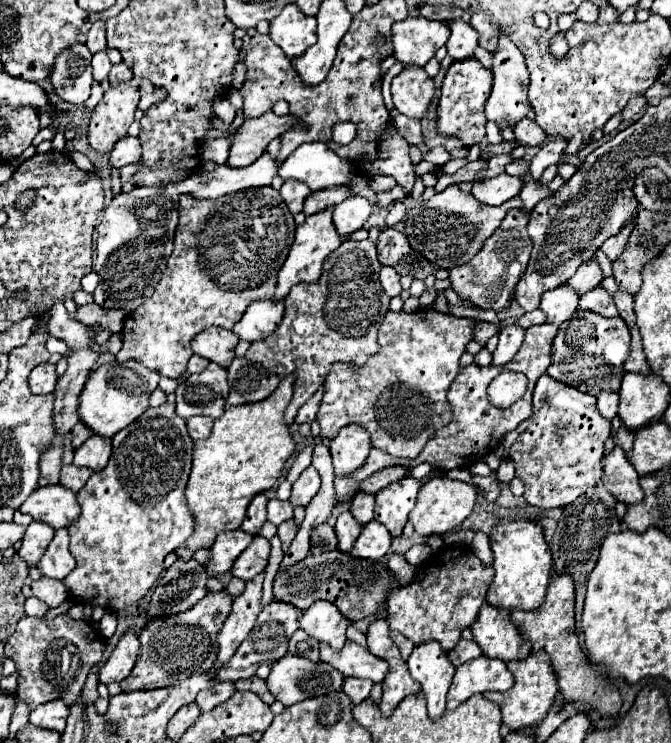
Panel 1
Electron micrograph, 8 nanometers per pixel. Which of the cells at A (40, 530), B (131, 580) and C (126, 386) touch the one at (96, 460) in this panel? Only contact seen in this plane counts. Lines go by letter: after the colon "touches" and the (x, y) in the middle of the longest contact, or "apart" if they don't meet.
A: apart
B: touches (108, 458)
C: touches (102, 435)

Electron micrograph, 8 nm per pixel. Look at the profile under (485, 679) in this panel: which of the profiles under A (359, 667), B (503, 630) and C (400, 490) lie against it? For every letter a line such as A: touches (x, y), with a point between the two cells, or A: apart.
A: apart
B: touches (494, 657)
C: apart

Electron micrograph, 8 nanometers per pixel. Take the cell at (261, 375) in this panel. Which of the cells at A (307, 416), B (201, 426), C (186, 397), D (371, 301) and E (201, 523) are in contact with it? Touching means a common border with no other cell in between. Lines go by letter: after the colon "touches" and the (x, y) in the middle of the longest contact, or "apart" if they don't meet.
A: apart
B: apart
C: touches (228, 385)
D: touches (262, 367)
E: touches (257, 401)

